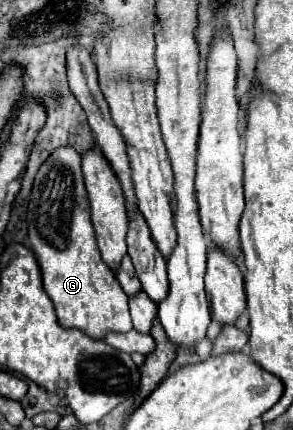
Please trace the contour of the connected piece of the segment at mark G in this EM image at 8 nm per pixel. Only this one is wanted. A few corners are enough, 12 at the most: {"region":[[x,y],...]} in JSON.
{"region":[[80,153],[38,169],[28,239],[62,327],[132,329]]}

